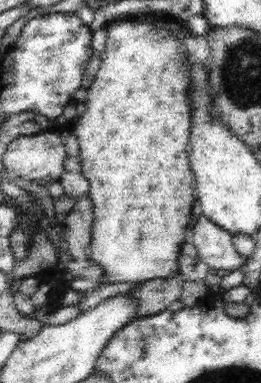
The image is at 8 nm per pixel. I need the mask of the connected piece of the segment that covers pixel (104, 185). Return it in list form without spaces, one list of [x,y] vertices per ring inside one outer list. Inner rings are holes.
[[[129,17],[124,20],[115,20],[106,25],[107,31],[106,48],[101,52],[101,64],[94,81],[87,88],[86,113],[83,113],[77,122],[72,122],[71,127],[79,142],[79,158],[81,171],[85,179],[89,182],[86,195],[94,201],[94,223],[92,223],[92,239],[89,248],[92,251],[90,261],[93,261],[104,270],[104,274],[98,281],[104,285],[116,285],[116,283],[146,283],[154,279],[168,279],[178,275],[180,264],[180,245],[183,243],[184,233],[190,227],[192,209],[196,199],[195,178],[191,169],[191,162],[186,149],[189,149],[188,139],[190,139],[190,119],[192,119],[192,108],[190,108],[190,69],[192,64],[188,60],[188,48],[182,31],[187,29],[185,24],[179,24],[175,20],[168,22],[166,17],[156,20],[146,20],[146,18]]]

